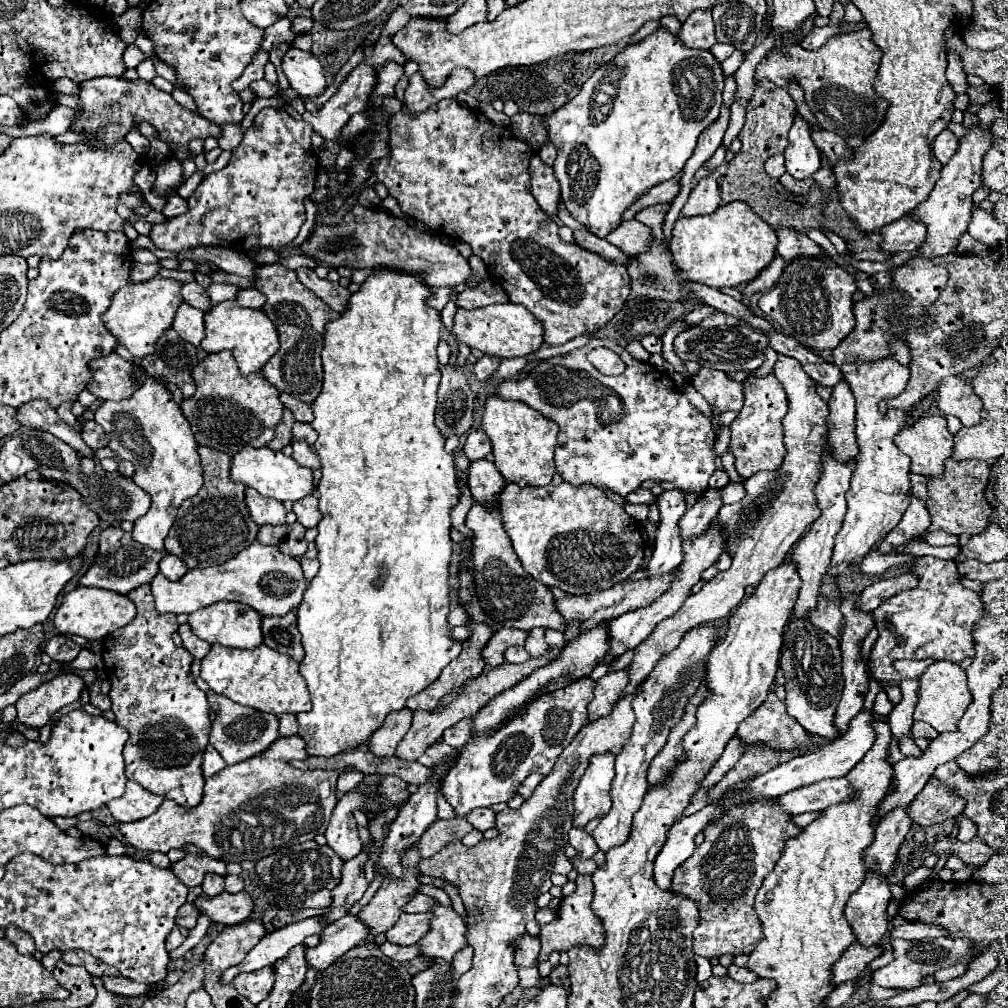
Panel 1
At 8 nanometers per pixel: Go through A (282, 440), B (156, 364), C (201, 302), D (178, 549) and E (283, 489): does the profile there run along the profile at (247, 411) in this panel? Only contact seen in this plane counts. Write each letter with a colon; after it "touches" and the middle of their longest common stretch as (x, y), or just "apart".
A: touches (275, 427)
B: touches (193, 380)
C: apart
D: touches (215, 449)
E: touches (251, 446)

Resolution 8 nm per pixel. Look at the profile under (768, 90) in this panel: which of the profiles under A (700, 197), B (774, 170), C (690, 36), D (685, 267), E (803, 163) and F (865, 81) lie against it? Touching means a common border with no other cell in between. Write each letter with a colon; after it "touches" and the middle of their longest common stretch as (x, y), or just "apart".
A: touches (719, 192)
B: touches (764, 168)
C: apart
D: touches (752, 211)
E: touches (787, 134)
F: touches (772, 81)

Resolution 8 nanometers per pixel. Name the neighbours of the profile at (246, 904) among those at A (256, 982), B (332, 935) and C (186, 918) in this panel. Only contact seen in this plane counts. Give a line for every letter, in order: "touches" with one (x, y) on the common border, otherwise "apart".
A: apart
B: apart
C: touches (196, 908)

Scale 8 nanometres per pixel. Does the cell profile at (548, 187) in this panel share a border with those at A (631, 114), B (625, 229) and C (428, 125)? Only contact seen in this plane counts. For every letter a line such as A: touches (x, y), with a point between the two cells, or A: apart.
A: touches (558, 182)
B: apart
C: touches (531, 190)

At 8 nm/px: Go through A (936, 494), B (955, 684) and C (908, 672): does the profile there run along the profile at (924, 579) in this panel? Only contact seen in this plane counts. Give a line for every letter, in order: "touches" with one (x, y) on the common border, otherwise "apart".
A: apart
B: touches (947, 660)
C: touches (907, 658)

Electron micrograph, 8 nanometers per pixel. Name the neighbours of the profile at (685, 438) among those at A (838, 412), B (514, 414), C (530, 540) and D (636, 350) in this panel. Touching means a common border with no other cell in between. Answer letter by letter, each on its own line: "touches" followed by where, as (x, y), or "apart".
A: apart
B: touches (543, 414)
C: touches (583, 483)
D: touches (634, 357)

